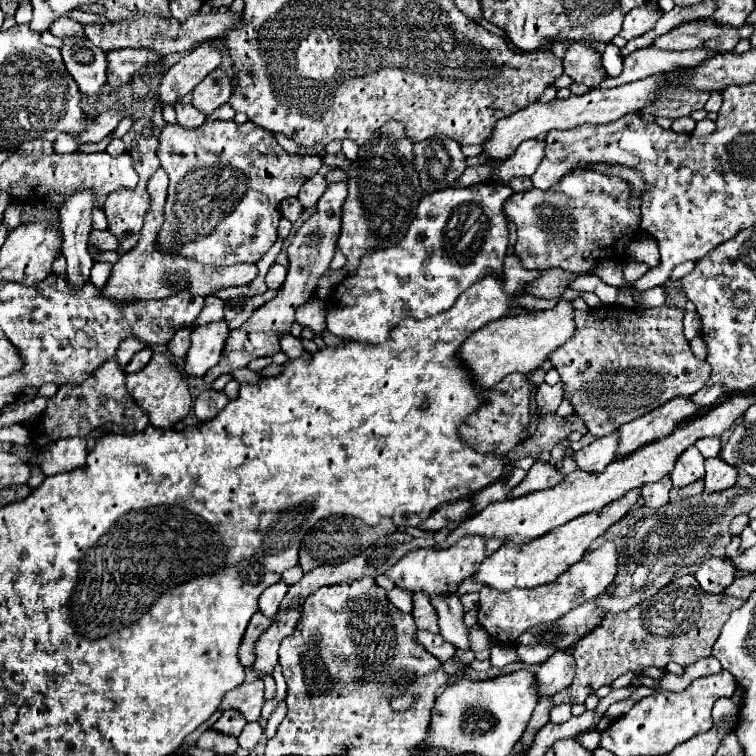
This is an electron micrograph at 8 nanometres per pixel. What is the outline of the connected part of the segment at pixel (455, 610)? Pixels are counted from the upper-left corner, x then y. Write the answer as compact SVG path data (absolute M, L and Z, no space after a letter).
M431 595L431 605L435 607L439 617L441 637L453 643L457 649L469 649L469 629L463 625L463 605L459 601L459 595Z

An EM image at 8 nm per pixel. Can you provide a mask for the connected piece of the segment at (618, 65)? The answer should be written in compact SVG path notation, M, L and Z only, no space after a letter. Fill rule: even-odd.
M611 43L607 44L603 53L603 66L611 77L617 77L622 73L623 58L620 49Z

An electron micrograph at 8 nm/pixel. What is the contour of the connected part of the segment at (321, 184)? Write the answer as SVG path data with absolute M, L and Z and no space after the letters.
M317 173L317 175L313 175L313 177L311 177L303 187L301 187L301 191L299 191L299 195L297 195L299 203L301 203L305 209L315 207L325 187L327 187L325 177L323 177L323 175L319 175L319 173Z

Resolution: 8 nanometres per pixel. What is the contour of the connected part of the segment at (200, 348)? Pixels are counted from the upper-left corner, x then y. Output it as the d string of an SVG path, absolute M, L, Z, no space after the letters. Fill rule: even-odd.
M225 319L195 327L191 335L191 349L185 361L185 373L205 375L213 365L217 365L229 333L231 329Z

